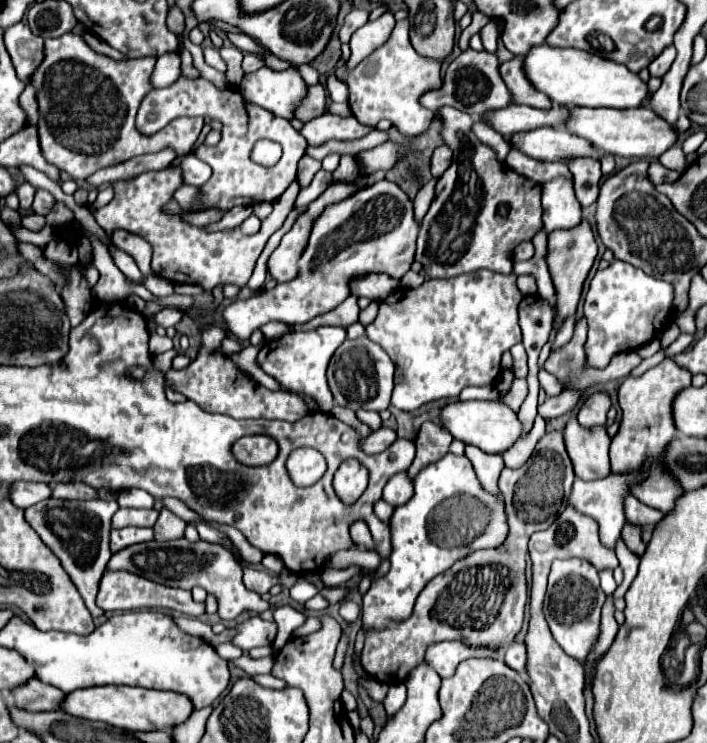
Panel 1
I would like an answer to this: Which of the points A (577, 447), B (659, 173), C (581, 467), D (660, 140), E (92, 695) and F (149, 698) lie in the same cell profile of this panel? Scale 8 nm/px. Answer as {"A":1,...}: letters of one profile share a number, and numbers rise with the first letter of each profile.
{"A":1,"B":2,"C":1,"D":3,"E":4,"F":4}

